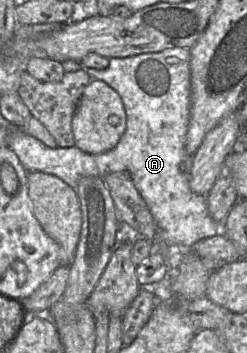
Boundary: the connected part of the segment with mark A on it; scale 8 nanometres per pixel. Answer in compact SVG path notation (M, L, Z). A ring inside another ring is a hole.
M175 47L160 52L108 59L106 69L91 68L87 73L92 79L106 82L119 94L126 113L126 129L113 149L94 155L101 176L111 172L129 174L160 228L161 241L172 248L175 254L189 249L202 239L223 234L223 222L215 222L208 212L206 195L194 193L189 186L193 155L186 152L185 140L191 109L190 48Z

